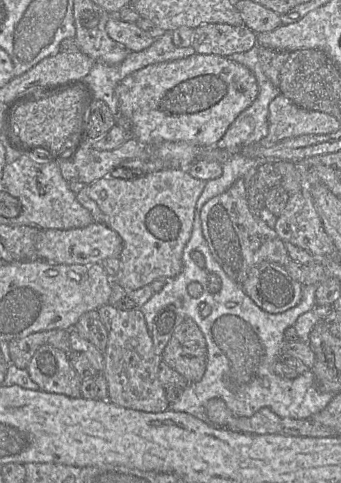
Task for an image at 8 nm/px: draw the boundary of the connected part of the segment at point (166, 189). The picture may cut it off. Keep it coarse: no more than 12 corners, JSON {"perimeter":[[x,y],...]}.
{"perimeter":[[188,169],[87,186],[127,291],[183,268],[206,185]]}

